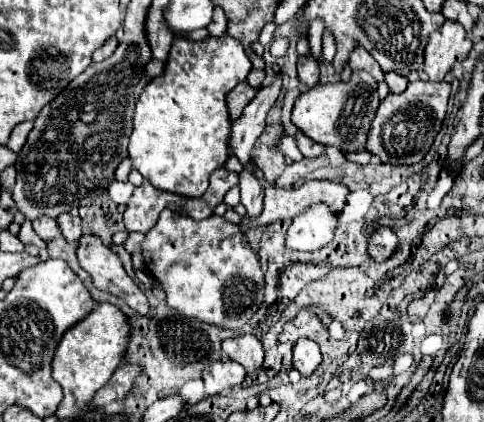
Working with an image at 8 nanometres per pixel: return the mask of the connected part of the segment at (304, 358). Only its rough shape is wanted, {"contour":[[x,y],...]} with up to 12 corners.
{"contour":[[301,337],[293,347],[293,367],[307,377],[321,363],[319,345]]}

